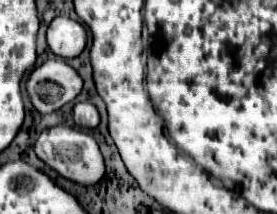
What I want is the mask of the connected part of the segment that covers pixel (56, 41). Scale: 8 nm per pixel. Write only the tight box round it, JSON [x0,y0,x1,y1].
[47,17,87,57]

